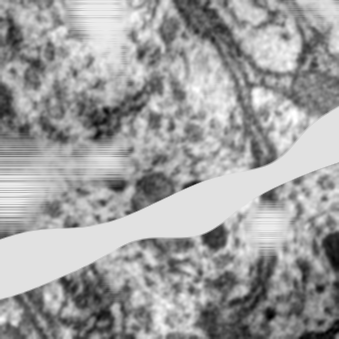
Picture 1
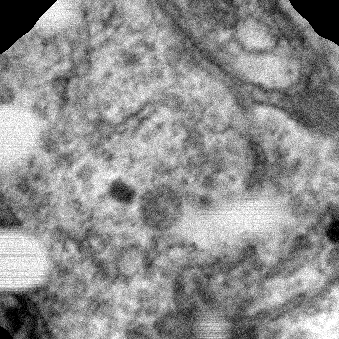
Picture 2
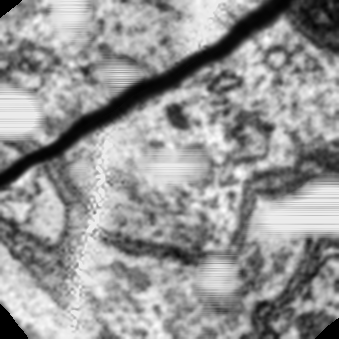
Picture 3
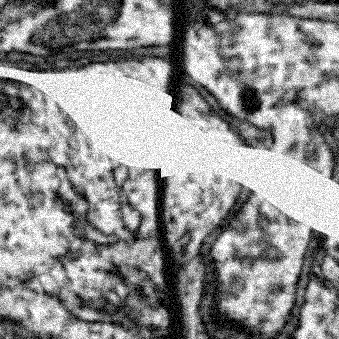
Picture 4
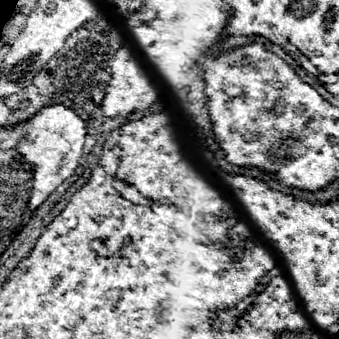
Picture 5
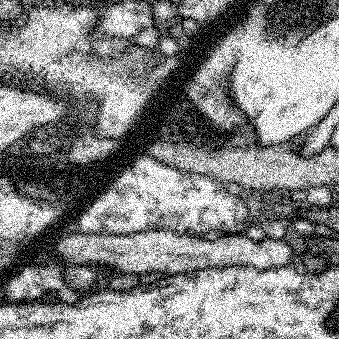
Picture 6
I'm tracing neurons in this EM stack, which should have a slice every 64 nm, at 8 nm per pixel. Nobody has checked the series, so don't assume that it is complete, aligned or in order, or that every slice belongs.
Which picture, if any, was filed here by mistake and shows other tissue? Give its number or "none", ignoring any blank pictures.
6

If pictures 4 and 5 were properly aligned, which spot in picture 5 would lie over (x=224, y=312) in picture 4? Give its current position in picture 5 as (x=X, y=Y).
(x=305, y=164)

